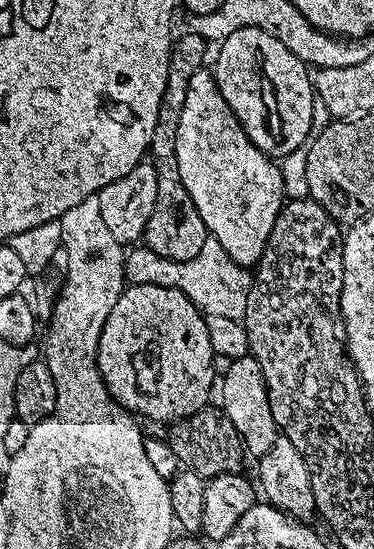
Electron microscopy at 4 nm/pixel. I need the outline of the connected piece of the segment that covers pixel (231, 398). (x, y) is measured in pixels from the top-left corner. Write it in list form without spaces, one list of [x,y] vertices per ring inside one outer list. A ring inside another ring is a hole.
[[[254,353],[235,360],[228,373],[223,376],[225,397],[222,409],[246,433],[250,441],[252,462],[263,465],[278,452],[282,445],[280,426],[272,408],[272,390],[268,385],[268,370],[260,357]]]

